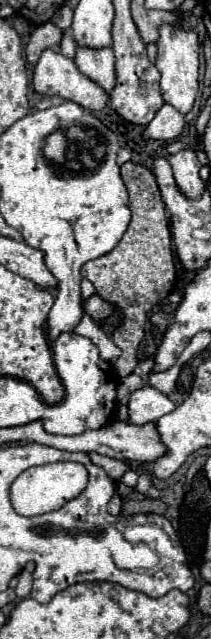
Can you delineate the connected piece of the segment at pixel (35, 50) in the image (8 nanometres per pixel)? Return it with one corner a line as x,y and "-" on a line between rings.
43,23
41,27
37,27
25,47
25,55
27,55
27,61
31,65
37,65
37,59
39,55
45,51
45,49
53,49
53,51
59,51
59,43
61,43
61,31
51,25
51,23

